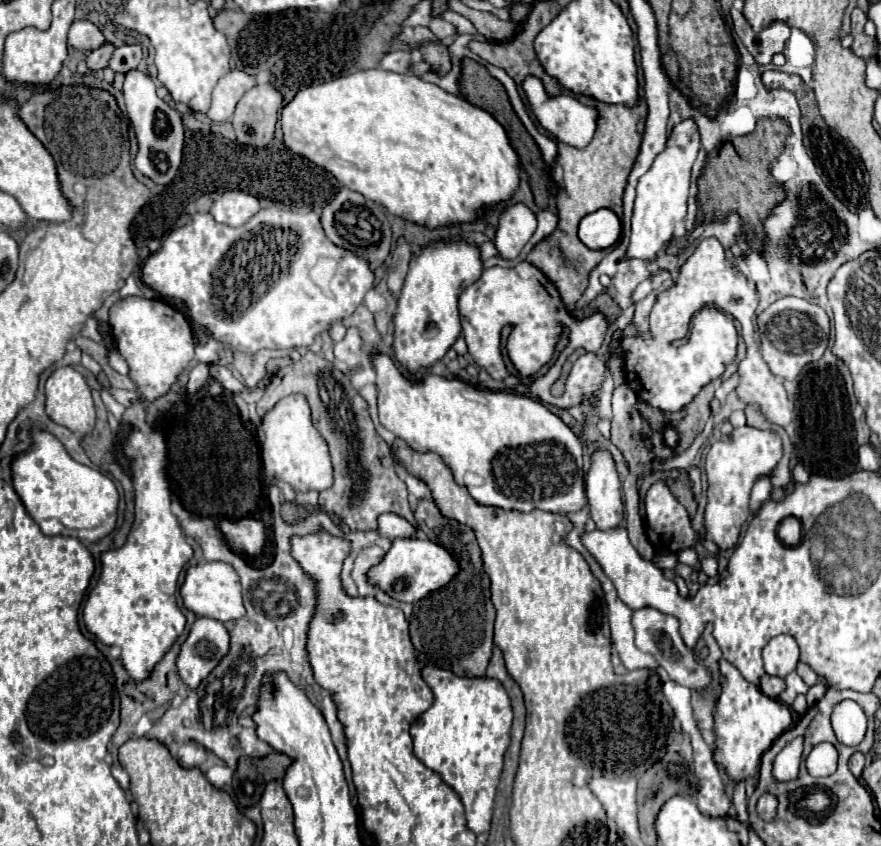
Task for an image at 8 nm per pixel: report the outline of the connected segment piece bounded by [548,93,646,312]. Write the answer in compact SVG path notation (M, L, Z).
M570 94L576 96L580 102L587 106L596 106L600 112L600 124L598 124L596 136L592 138L592 142L586 148L580 150L574 146L558 144L556 164L562 168L564 178L562 178L562 188L556 198L558 230L562 232L556 246L564 252L564 256L568 256L574 272L572 274L548 274L548 278L558 286L558 290L562 290L560 292L562 302L572 312L576 300L582 296L582 292L588 286L590 270L594 266L598 266L602 256L606 254L606 250L592 250L580 242L578 224L586 214L592 214L600 208L610 208L612 212L616 212L616 216L622 216L622 192L626 188L628 174L630 174L630 170L636 162L636 156L640 152L640 142L642 142L646 118L640 118L638 108L626 108L626 106L618 106L618 104L602 104L593 98L585 99L590 98L589 96Z

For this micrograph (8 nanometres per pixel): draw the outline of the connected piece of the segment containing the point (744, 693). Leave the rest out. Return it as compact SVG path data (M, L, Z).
M724 658L720 660L720 672L722 672L722 688L716 698L714 706L714 736L716 736L716 748L712 750L714 764L722 766L724 772L736 780L742 782L750 776L756 776L762 754L772 746L772 742L790 728L792 714L790 708L760 692L758 686L746 682L740 672L728 664Z

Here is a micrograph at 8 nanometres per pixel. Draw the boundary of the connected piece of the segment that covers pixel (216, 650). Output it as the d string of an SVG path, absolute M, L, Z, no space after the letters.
M198 618L180 648L178 674L196 690L198 684L220 664L230 650L230 634L222 622L212 618Z

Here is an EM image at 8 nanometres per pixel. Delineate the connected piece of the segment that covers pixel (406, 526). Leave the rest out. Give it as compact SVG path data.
M384 514L378 520L378 532L390 540L394 538L410 538L416 534L416 530L412 528L412 524L396 514Z

